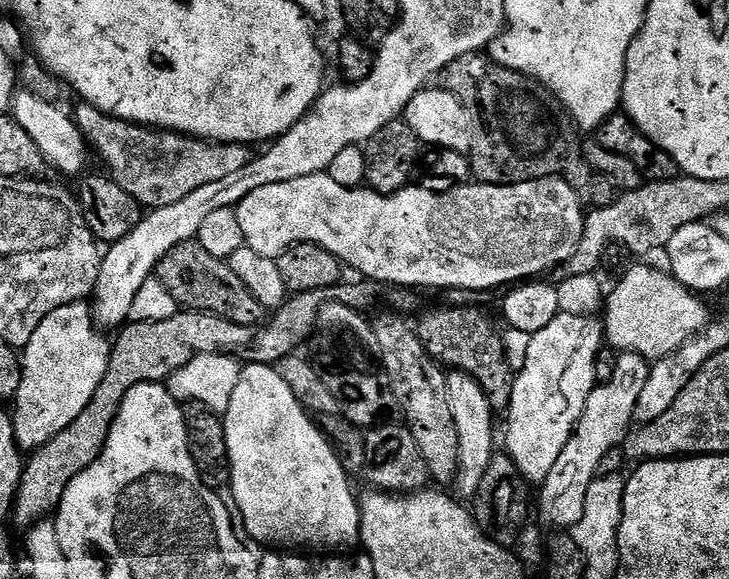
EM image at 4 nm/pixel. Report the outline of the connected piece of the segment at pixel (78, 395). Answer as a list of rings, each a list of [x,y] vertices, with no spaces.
[[[87,303],[64,305],[54,310],[52,314],[34,331],[34,336],[29,344],[22,349],[22,386],[18,390],[14,401],[13,420],[15,422],[16,437],[21,449],[35,450],[46,446],[52,438],[58,438],[66,426],[70,426],[90,406],[98,386],[102,386],[102,380],[106,378],[108,368],[111,366],[113,345],[107,340],[105,333],[96,323],[96,317]]]

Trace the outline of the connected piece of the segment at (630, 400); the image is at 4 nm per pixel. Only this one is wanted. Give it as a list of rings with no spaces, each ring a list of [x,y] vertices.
[[[621,352],[616,358],[614,378],[605,384],[597,383],[586,402],[586,410],[572,431],[570,442],[558,454],[550,474],[546,474],[543,484],[539,485],[540,512],[556,527],[556,530],[572,530],[586,510],[586,496],[590,486],[597,480],[601,471],[600,463],[613,455],[616,447],[625,443],[636,418],[638,398],[646,387],[652,369],[649,361],[636,352]]]

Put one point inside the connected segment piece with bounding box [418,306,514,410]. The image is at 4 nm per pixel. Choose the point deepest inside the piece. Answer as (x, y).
(464, 337)

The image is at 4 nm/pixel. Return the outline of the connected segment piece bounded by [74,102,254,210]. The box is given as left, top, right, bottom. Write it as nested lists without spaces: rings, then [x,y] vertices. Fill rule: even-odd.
[[[83,102],[77,103],[74,119],[80,127],[93,153],[100,155],[105,164],[107,175],[112,177],[130,198],[139,202],[141,209],[151,210],[162,206],[174,206],[174,202],[182,202],[194,190],[202,190],[210,182],[218,182],[230,174],[238,174],[253,160],[254,152],[246,144],[217,144],[215,140],[197,140],[195,136],[183,136],[181,132],[166,132],[163,128],[146,128],[142,124],[131,124],[125,120],[114,118],[102,110]]]

